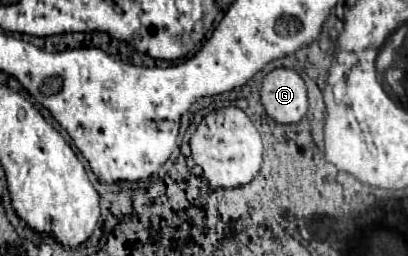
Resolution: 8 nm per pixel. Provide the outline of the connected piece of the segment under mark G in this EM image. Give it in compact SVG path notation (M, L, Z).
M275 69L265 75L261 101L271 119L281 125L299 123L309 109L305 81L293 69Z

